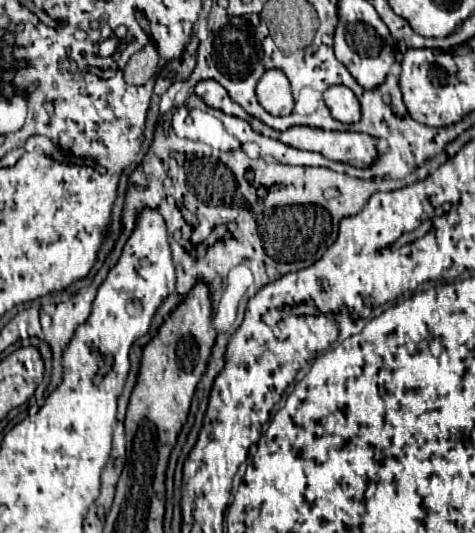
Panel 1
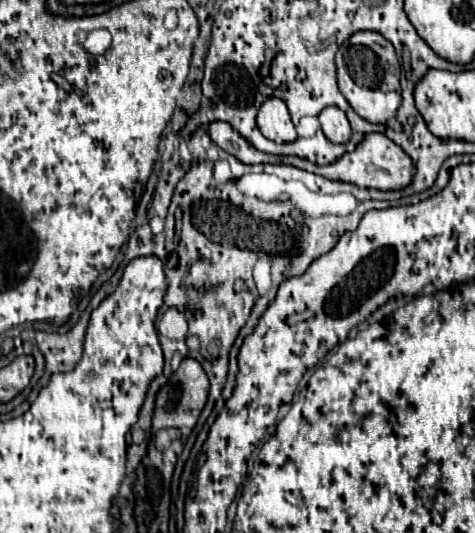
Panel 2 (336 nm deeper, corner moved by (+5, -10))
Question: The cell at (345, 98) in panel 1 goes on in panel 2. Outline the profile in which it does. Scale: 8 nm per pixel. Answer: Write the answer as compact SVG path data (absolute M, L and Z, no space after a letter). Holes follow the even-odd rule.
M326 107L318 115L324 135L332 143L348 143L350 141L350 123L346 119L346 113L338 107Z

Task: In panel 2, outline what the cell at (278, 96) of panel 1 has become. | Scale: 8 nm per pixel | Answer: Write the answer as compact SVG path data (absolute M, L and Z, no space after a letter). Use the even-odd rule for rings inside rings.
M270 97L262 103L262 107L258 111L258 127L264 137L268 137L276 143L290 143L298 137L294 123L290 119L288 107L278 97Z

